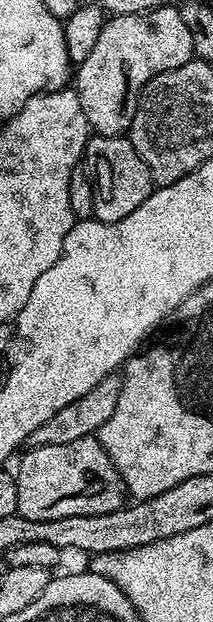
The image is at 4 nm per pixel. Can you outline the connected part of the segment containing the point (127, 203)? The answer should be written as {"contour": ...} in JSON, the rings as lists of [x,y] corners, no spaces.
{"contour":[[[101,133],[89,136],[82,161],[94,187],[92,217],[102,223],[118,223],[126,219],[130,211],[138,211],[138,207],[146,203],[146,199],[153,191],[154,182],[150,175],[150,167],[142,163],[142,155],[134,151],[127,136],[111,137]]]}

